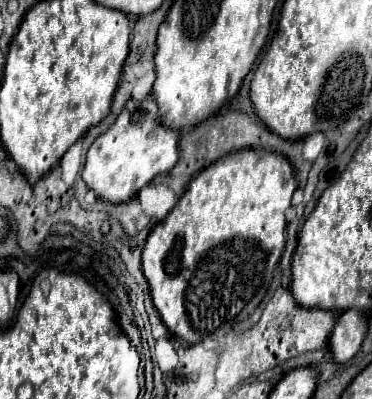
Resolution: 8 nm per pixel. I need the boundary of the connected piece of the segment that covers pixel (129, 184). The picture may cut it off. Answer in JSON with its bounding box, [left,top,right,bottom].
[82,94,178,204]

